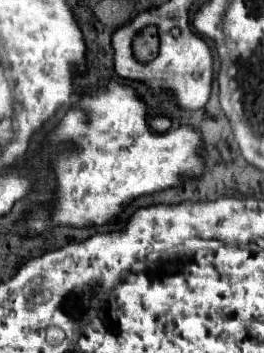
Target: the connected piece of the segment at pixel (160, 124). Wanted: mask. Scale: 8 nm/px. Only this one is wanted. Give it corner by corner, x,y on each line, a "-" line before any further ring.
151,115
149,117
149,127
153,129
153,131
157,131
157,133
163,133
163,131
167,131
169,127
171,127
171,123
173,123
173,119
169,117
169,115

